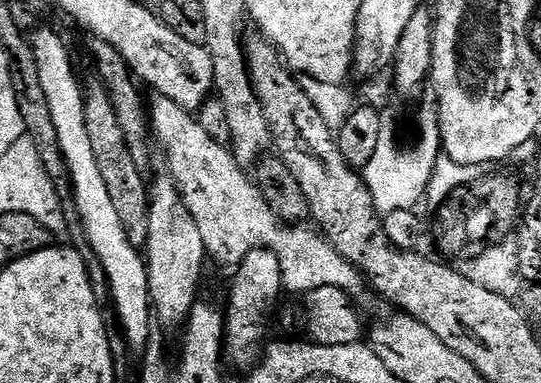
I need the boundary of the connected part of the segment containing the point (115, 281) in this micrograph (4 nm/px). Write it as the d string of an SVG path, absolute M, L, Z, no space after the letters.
M50 29L38 30L36 38L33 36L30 42L37 59L42 90L46 93L54 129L57 131L58 147L61 148L69 168L73 198L77 203L77 215L85 229L90 247L106 271L111 304L114 310L116 309L117 319L120 320L119 328L125 336L129 333L140 333L140 329L144 329L144 304L150 301L148 266L141 250L128 241L126 231L122 227L122 219L118 219L118 211L114 211L114 203L106 192L106 183L102 183L98 163L94 160L94 151L90 151L90 137L86 135L84 119L84 96L82 87L80 89L76 83L76 75L72 71L72 57L59 35Z

